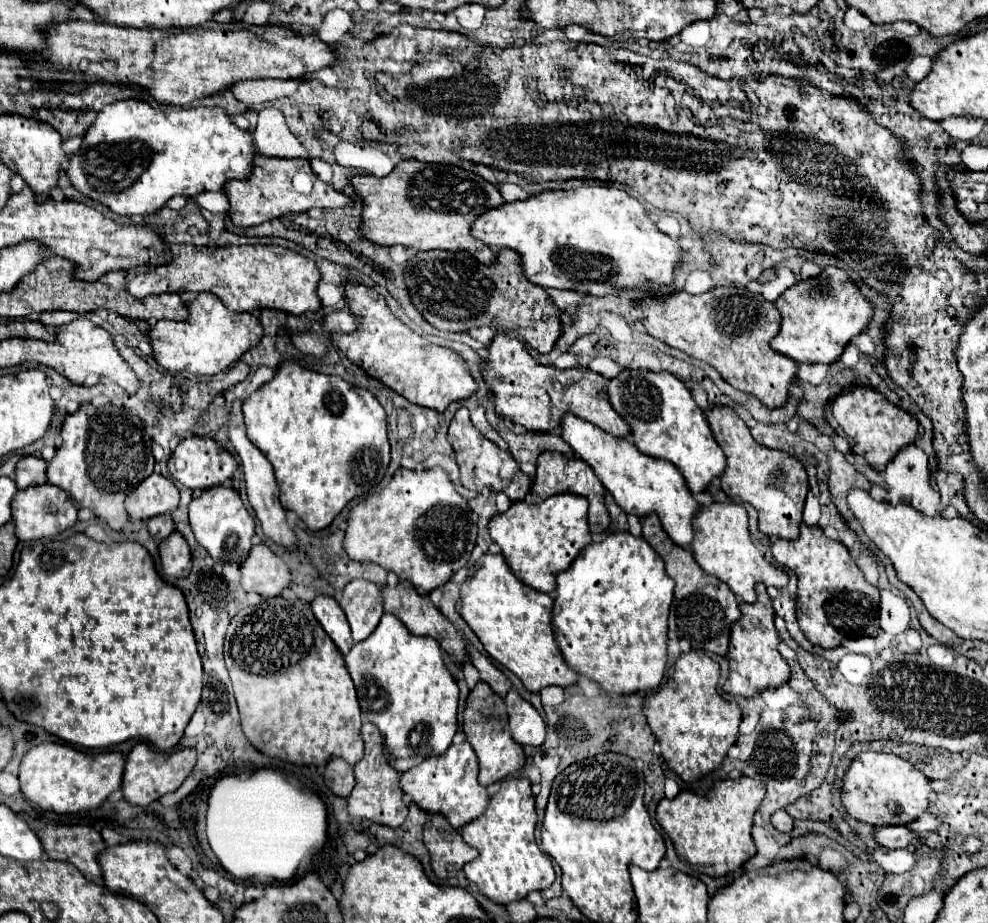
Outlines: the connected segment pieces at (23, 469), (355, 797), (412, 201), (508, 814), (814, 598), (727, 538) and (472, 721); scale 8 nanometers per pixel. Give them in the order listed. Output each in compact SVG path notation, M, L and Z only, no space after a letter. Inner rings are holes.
M24 457L16 465L16 485L18 489L28 489L32 485L46 483L46 461L36 457Z
M362 723L360 727L360 737L364 741L364 757L354 765L354 777L356 777L356 787L348 797L348 813L352 817L366 817L374 823L388 825L388 827L400 827L406 817L408 817L408 807L402 801L402 789L398 785L398 771L390 765L390 761L384 755L384 741L376 725L372 723Z
M406 159L396 165L396 169L388 177L354 177L352 187L364 199L362 235L372 243L400 243L420 251L468 251L484 265L496 261L496 253L488 245L472 237L472 221L476 221L480 213L500 207L506 201L500 195L498 187L484 181L480 175L452 165Z
M524 777L504 779L500 791L490 799L486 813L466 823L460 831L464 841L480 853L472 863L464 865L468 881L476 883L480 893L502 905L520 901L530 891L546 889L554 881L552 859L536 845L536 807L530 787L530 781Z
M802 523L796 541L778 539L772 543L772 555L778 565L798 575L798 625L808 641L824 649L834 649L846 639L874 637L878 633L880 591L866 581L842 543L826 539L820 527Z
M712 503L710 507L702 507L694 519L694 541L690 549L696 563L706 573L712 573L720 581L724 581L746 603L756 601L756 583L764 583L766 587L776 589L788 585L786 571L768 563L754 547L748 531L748 513L736 503Z
M478 681L478 685L470 691L466 699L464 709L464 733L468 737L468 743L478 755L480 763L480 775L478 781L482 785L490 785L496 781L502 781L510 773L516 773L524 767L526 755L522 745L516 745L512 741L512 733L508 729L508 713L506 713L506 699L492 691L492 687L484 681Z

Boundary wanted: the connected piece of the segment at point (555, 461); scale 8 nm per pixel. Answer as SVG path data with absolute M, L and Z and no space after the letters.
M544 451L540 457L538 457L538 463L536 463L538 471L536 471L536 479L530 487L530 495L532 495L532 501L534 503L540 503L548 497L552 497L556 494L571 493L574 495L582 495L588 499L590 503L590 511L588 511L588 525L590 525L590 533L606 533L608 531L608 525L610 525L610 517L608 517L608 511L604 507L604 485L600 483L600 479L594 475L594 471L590 469L590 465L578 457L568 457L568 455L562 455L558 451Z

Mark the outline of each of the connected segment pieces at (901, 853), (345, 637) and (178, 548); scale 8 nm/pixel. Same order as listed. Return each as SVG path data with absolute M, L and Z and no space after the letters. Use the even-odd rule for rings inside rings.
M878 847L874 849L872 857L886 873L906 873L918 861L918 855L910 853L908 849L880 849Z
M318 595L312 601L312 611L314 611L314 617L320 621L320 625L324 627L324 631L330 635L330 639L340 649L340 653L346 655L352 649L354 641L352 641L348 621L346 621L342 607L332 597Z
M174 531L168 539L164 539L160 545L158 545L158 551L160 551L160 563L162 563L162 569L168 577L174 577L174 579L182 579L182 577L188 577L190 573L190 547L186 543L186 539Z

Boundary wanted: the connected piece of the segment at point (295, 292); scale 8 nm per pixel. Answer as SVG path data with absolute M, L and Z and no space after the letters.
M174 245L172 261L158 267L136 267L128 271L130 283L126 291L134 297L150 297L156 293L214 293L230 311L258 313L262 309L280 309L290 315L322 313L322 301L316 293L322 279L314 259L304 257L280 245L224 245L224 247L194 247Z

